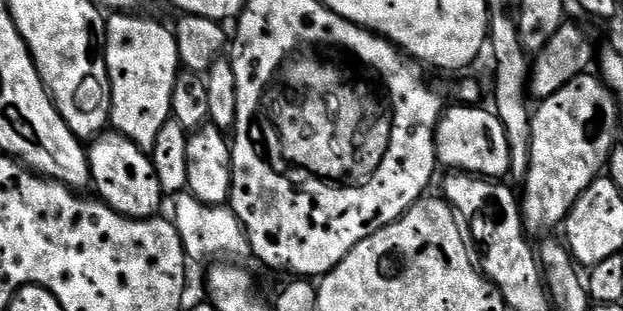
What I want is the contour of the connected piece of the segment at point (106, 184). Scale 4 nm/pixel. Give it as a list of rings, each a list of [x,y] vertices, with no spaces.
[[[106,131],[100,137],[92,138],[87,149],[89,155],[89,176],[96,196],[125,217],[155,217],[162,212],[163,194],[159,187],[159,175],[155,175],[150,154],[139,148],[122,133]]]

